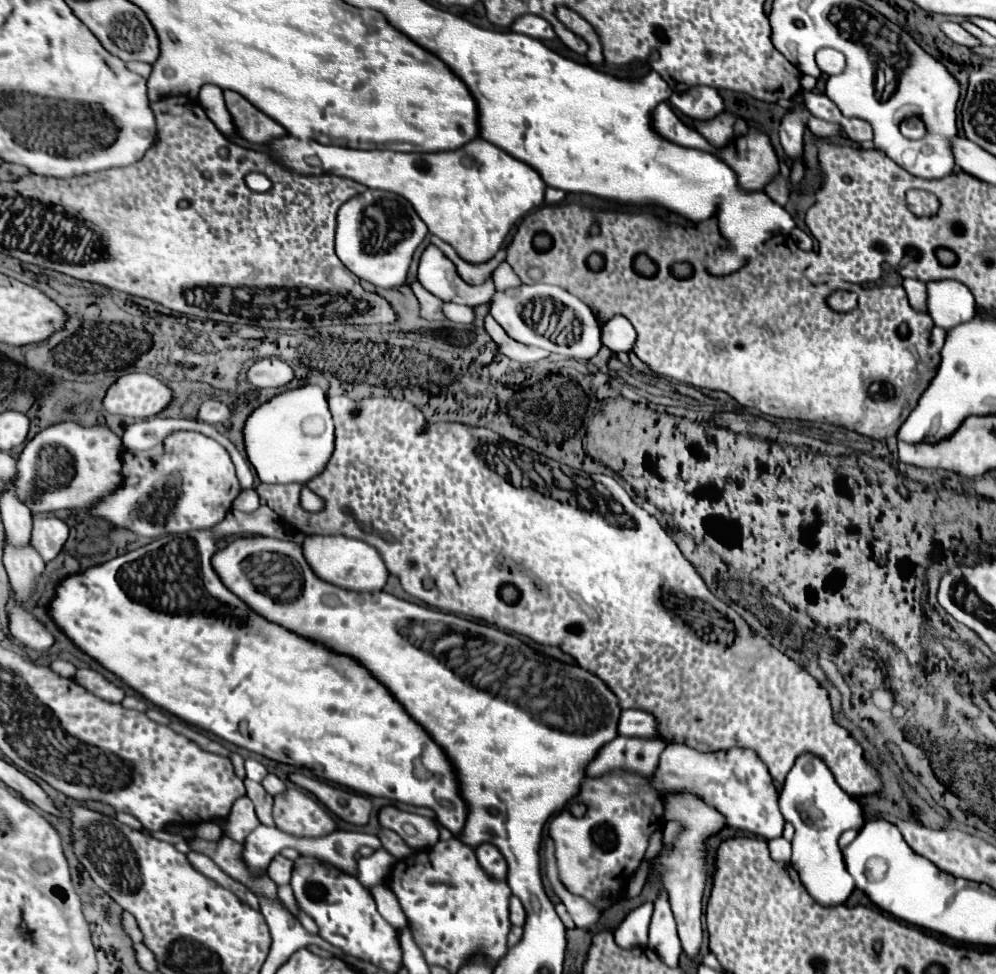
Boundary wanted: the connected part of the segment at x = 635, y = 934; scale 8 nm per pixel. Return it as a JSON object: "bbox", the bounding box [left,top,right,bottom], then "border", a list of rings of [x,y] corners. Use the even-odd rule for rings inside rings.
{"bbox":[617,902,653,948],"border":[[[645,902],[633,912],[627,914],[627,918],[617,928],[617,946],[621,948],[635,948],[635,946],[647,946],[647,934],[649,934],[649,922],[653,914],[653,904]]]}

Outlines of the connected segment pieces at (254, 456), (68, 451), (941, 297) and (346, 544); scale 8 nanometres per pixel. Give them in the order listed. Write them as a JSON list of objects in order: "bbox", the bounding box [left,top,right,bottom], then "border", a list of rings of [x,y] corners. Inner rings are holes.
[{"bbox":[243,384,335,484],"border":[[[307,384],[307,386],[291,388],[291,390],[285,390],[277,396],[273,396],[271,400],[257,406],[247,416],[245,426],[243,426],[243,440],[245,440],[247,458],[253,464],[261,482],[267,482],[267,484],[289,484],[289,482],[305,484],[307,480],[311,480],[313,476],[317,476],[325,468],[325,464],[333,452],[333,440],[335,440],[333,420],[331,420],[329,408],[327,408],[325,392],[319,386]],[[309,416],[321,416],[325,420],[327,428],[325,428],[323,421],[321,423],[312,421]],[[303,431],[321,431],[323,434],[321,436],[307,436],[307,434],[303,434]]]},{"bbox":[17,422,121,514],"border":[[[75,422],[51,424],[25,444],[17,460],[17,496],[33,514],[61,508],[87,508],[119,486],[119,446],[121,438],[107,426],[85,428]]]},{"bbox":[927,280,977,328],"border":[[[955,280],[927,282],[927,308],[935,326],[953,328],[955,324],[969,322],[977,314],[975,298],[967,286]]]},{"bbox":[303,536,389,592],"border":[[[307,536],[303,542],[303,554],[311,564],[313,572],[345,590],[365,592],[365,590],[381,590],[389,578],[389,572],[383,564],[381,554],[371,548],[367,542],[359,542],[345,536]]]}]

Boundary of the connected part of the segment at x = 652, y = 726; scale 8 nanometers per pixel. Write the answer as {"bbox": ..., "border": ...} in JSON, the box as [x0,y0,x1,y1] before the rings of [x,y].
{"bbox":[617,710,659,736],"border":[[[623,710],[617,732],[623,736],[659,736],[653,716],[639,710]]]}

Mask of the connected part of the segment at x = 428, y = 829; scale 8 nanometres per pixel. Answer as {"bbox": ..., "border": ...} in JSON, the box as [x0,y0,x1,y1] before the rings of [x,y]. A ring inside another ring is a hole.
{"bbox":[377,806,439,850],"border":[[[383,806],[377,818],[383,828],[397,832],[405,840],[405,844],[415,850],[431,848],[439,841],[439,828],[431,818],[399,810],[397,806]]]}

